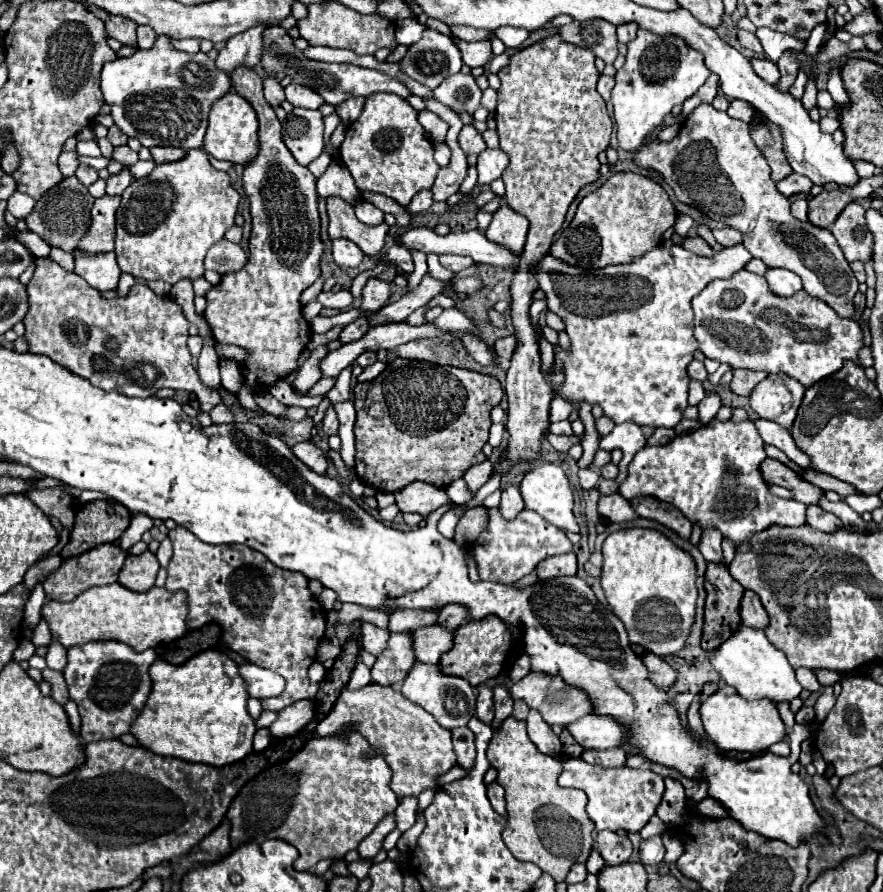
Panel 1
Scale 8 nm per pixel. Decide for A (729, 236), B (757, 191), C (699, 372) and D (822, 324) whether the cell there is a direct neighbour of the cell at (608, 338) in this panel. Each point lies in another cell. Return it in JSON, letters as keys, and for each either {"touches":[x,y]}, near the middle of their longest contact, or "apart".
{"A":{"touches":[733,245]},"B":{"touches":[747,249]},"C":{"touches":[686,370]},"D":{"touches":[696,295]}}

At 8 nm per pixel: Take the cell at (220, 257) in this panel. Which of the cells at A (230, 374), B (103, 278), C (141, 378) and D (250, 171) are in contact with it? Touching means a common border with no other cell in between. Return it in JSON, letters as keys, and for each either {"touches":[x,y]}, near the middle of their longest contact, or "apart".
{"A":"apart","B":"apart","C":"apart","D":{"touches":[236,269]}}

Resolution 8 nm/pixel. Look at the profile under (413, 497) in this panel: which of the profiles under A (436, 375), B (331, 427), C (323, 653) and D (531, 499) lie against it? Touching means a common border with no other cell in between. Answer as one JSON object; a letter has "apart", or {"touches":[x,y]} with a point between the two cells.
{"A":{"touches":[421,481]},"B":"apart","C":"apart","D":"apart"}

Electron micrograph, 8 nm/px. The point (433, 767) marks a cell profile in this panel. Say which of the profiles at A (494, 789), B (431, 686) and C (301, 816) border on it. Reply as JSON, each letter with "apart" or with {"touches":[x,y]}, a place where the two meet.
{"A":"apart","B":{"touches":[424,710]},"C":{"touches":[372,753]}}

